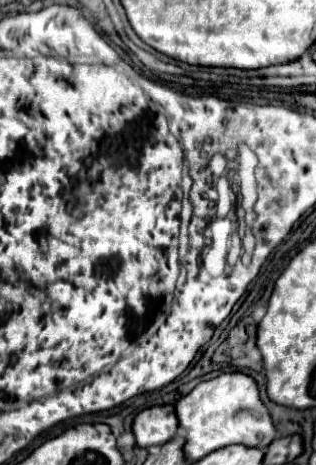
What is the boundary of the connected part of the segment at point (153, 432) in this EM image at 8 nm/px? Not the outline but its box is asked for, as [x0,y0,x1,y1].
[133,405,179,449]

